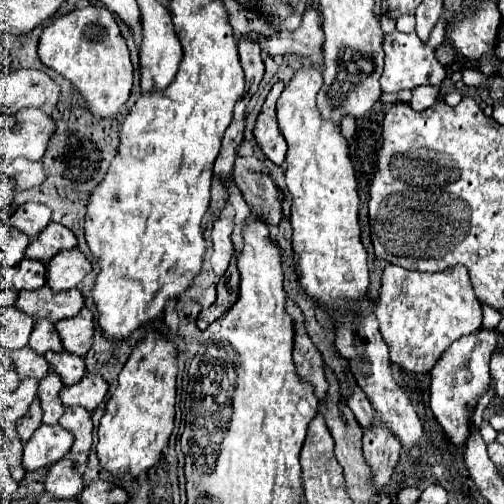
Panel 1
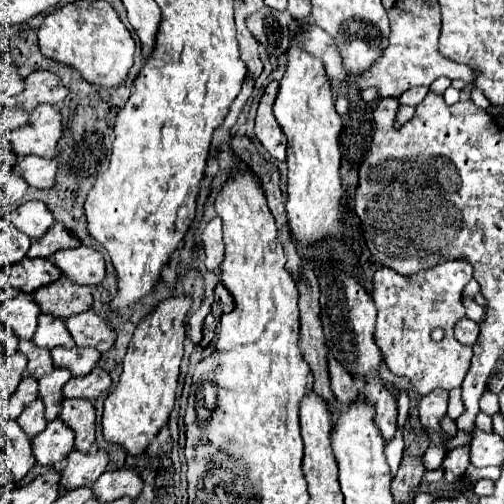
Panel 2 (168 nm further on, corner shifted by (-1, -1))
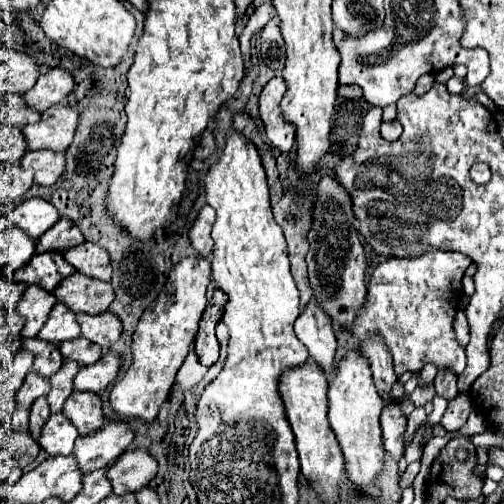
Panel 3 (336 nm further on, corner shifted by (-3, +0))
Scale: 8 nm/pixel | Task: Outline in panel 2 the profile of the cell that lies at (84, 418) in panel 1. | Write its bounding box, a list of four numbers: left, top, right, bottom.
[60,399,96,451]

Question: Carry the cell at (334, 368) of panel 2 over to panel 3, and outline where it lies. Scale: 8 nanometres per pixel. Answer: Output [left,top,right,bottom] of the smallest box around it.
[296,300,336,370]

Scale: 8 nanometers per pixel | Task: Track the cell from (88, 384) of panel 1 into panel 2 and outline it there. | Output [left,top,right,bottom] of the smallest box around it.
[62,367,110,399]

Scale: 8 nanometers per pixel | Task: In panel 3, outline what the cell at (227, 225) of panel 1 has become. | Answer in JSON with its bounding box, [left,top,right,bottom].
[190,206,216,258]

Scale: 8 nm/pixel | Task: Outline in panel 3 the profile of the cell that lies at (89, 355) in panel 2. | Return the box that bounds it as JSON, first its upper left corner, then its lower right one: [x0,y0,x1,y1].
[58,338,102,366]

